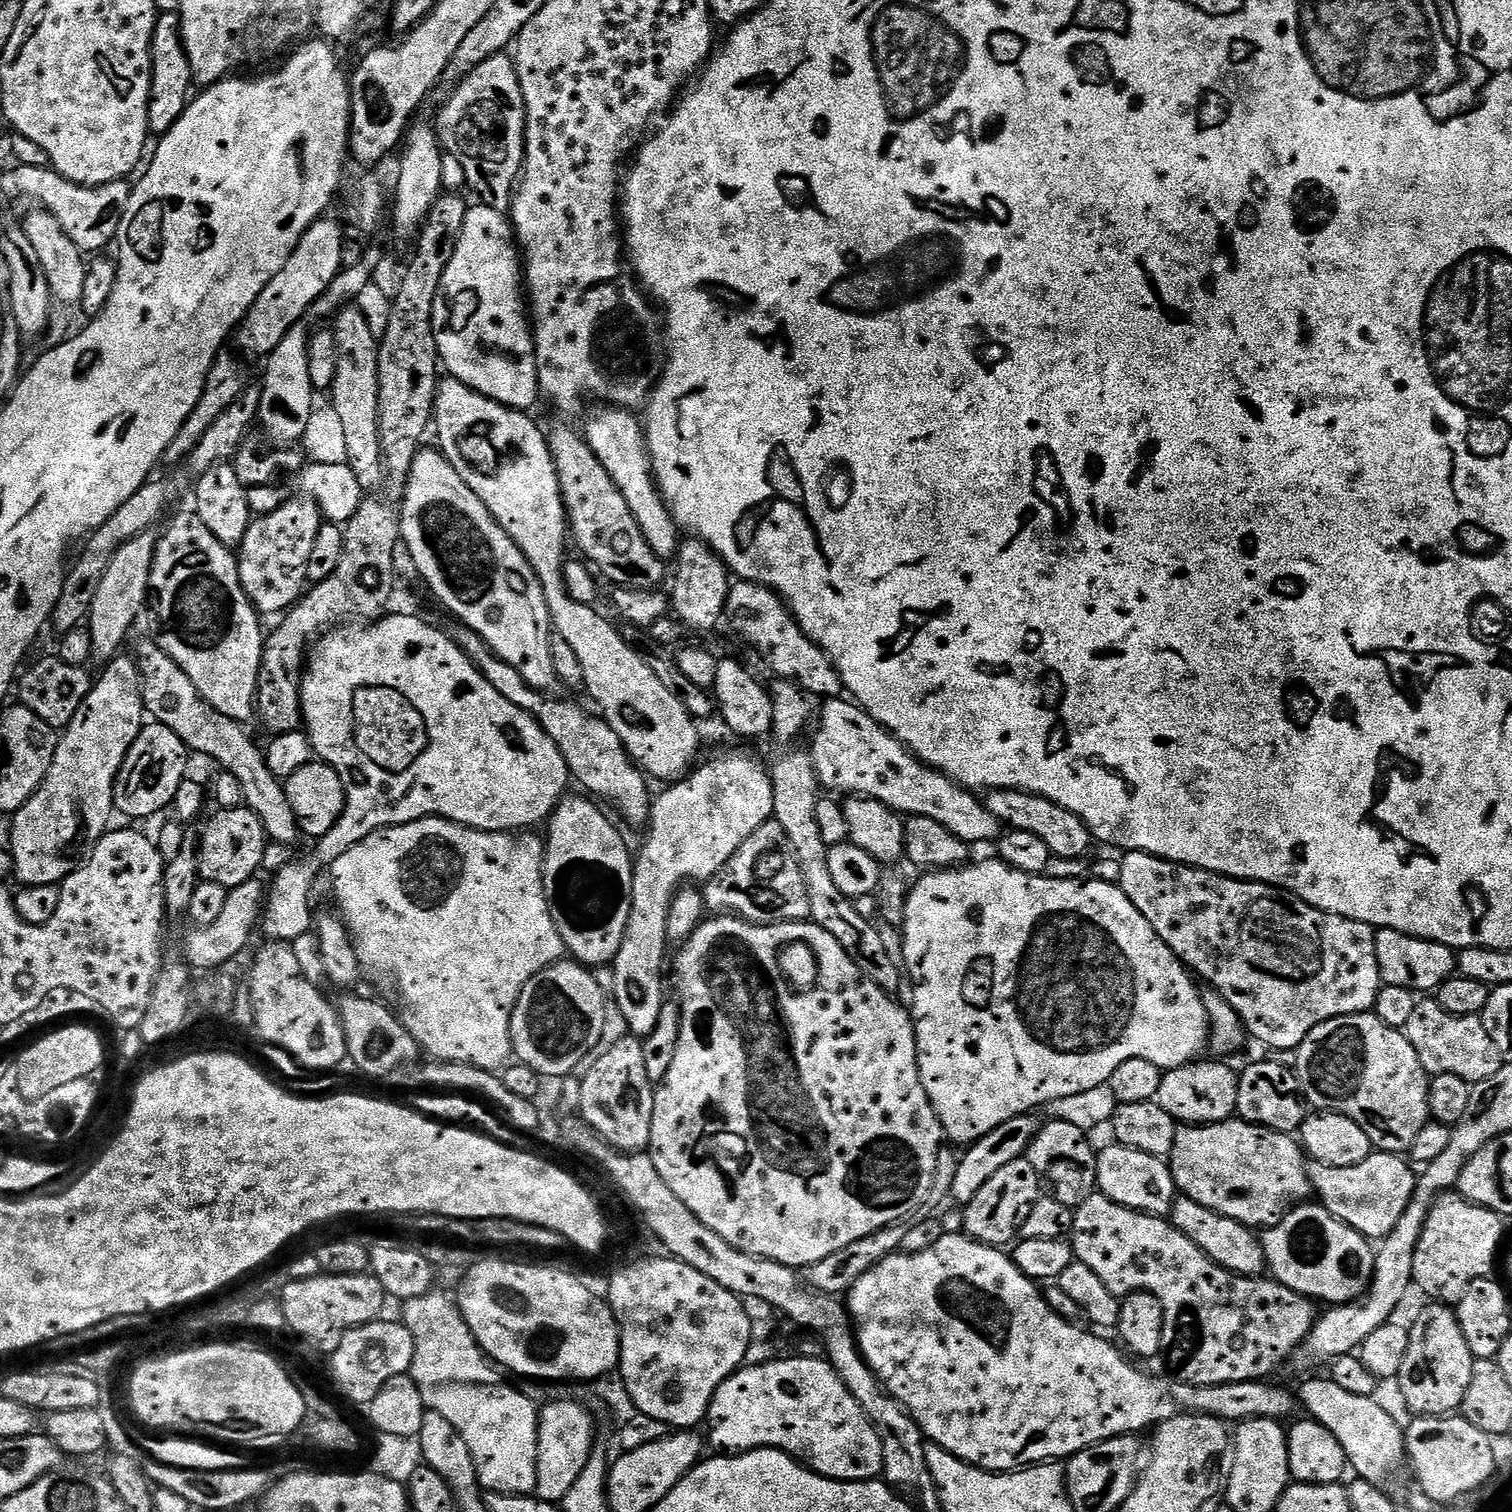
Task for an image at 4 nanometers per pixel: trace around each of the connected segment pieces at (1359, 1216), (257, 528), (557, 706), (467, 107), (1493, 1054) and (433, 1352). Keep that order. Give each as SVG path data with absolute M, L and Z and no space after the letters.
M1376 1150L1358 1162L1358 1166L1339 1168L1312 1160L1308 1164L1308 1177L1315 1199L1330 1210L1330 1214L1367 1236L1369 1241L1379 1242L1398 1226L1398 1218L1402 1218L1402 1210L1406 1210L1416 1189L1417 1173L1403 1155Z
M296 494L274 512L255 517L249 524L237 555L239 580L261 615L283 613L298 601L302 584L308 580L306 568L314 540L323 523L316 500L307 494Z
M463 626L457 627L457 629L457 632L454 632L456 645L480 669L486 682L490 682L490 686L494 686L494 690L498 690L498 694L502 694L502 698L514 702L514 706L526 710L540 722L542 730L554 741L564 756L569 777L575 783L577 780L585 788L581 788L585 793L591 794L601 801L609 800L630 823L640 824L640 826L647 825L650 811L647 784L649 781L646 779L645 773L628 755L622 738L618 738L618 734L614 734L611 726L599 715L591 716L586 709L579 708L578 705L571 704L568 700L556 700L560 698L534 690L526 682L526 678L522 678L522 674L518 674L518 670L514 670L512 664L499 660L492 653L491 648L484 643L483 638L477 632Z
M501 54L486 58L478 67L461 77L450 92L448 101L441 106L440 113L434 119L440 147L451 159L453 156L460 163L469 186L480 195L479 199L483 203L507 213L512 207L512 194L516 191L520 172L524 169L524 99L513 57Z
M1434 998L1417 999L1410 1022L1406 1022L1402 1031L1410 1046L1414 1046L1414 1054L1418 1054L1418 1062L1422 1062L1429 1077L1458 1074L1458 1078L1474 1085L1498 1074L1504 1064L1502 1054L1498 1054L1498 1046L1494 1046L1490 1034L1486 1034L1486 1026L1480 1016L1450 1014L1450 1010L1442 1010Z
M439 1290L427 1292L425 1296L403 1301L402 1323L408 1327L414 1338L414 1362L411 1377L420 1388L427 1411L442 1414L458 1434L462 1434L466 1446L470 1446L470 1458L474 1458L476 1473L484 1492L501 1492L515 1496L530 1496L536 1491L538 1478L538 1432L537 1405L520 1392L515 1383L507 1384L493 1361L485 1356L480 1344L474 1338L470 1326L460 1313L460 1306L451 1295Z

